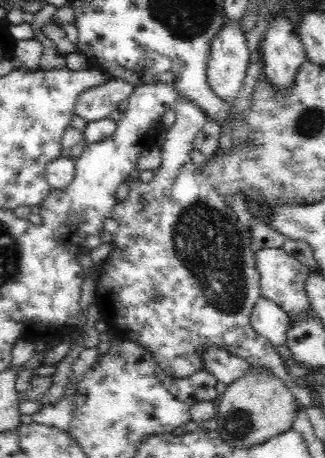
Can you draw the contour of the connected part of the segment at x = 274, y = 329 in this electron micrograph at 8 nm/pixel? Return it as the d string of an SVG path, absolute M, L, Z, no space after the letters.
M262 296L253 308L250 323L257 336L267 339L270 346L286 346L291 321L278 304Z

